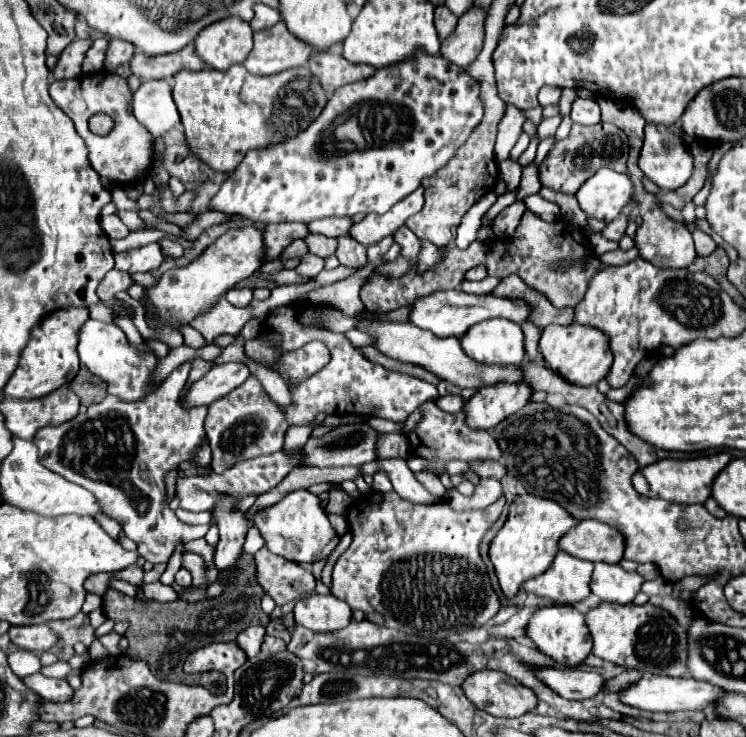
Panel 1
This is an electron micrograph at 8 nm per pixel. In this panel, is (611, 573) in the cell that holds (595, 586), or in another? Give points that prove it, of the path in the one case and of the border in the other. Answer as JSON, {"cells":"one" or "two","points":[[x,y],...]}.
{"cells":"one","points":[[608,585]]}

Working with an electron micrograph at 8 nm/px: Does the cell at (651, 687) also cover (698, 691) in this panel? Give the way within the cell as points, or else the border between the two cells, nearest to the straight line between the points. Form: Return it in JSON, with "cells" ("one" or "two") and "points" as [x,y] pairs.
{"cells":"one","points":[[675,695]]}

